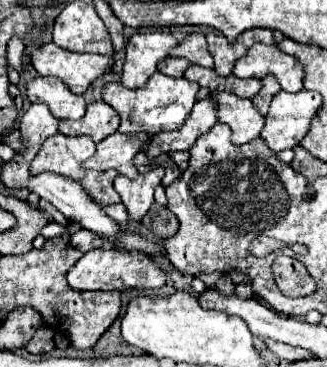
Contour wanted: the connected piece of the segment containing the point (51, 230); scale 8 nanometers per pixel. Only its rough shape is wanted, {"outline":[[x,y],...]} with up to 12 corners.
{"outline":[[51,221],[43,227],[45,239],[61,237],[65,233],[71,235],[69,227],[63,227],[59,223]]}

